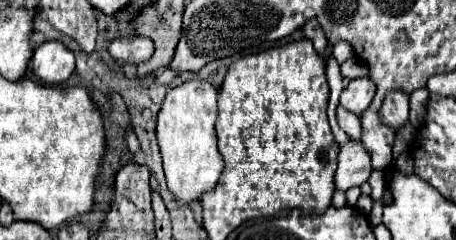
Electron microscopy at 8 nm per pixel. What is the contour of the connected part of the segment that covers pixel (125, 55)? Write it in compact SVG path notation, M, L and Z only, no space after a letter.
M120 37L110 43L110 55L126 65L138 65L152 57L154 45L146 37Z

